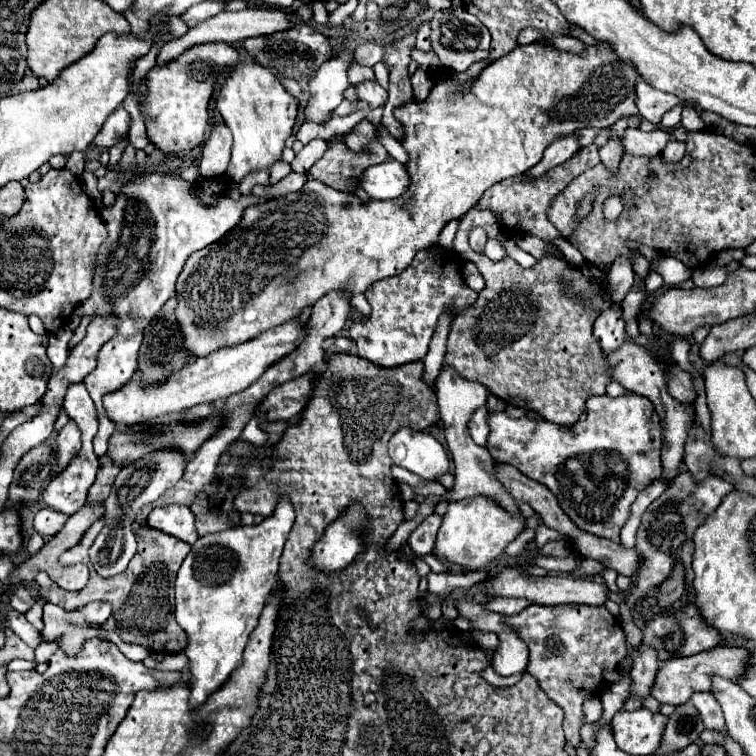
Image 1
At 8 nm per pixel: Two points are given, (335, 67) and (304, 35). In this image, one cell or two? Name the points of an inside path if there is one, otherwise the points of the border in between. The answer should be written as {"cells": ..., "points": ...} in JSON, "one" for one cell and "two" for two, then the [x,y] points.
{"cells":"two","points":[[302,102],[310,99],[310,80],[314,78],[320,66],[326,63],[326,60],[335,57],[336,54]]}

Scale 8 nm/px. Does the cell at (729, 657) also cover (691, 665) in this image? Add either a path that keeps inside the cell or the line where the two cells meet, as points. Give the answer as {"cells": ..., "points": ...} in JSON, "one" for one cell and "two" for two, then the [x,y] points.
{"cells":"one","points":[[694,661]]}

